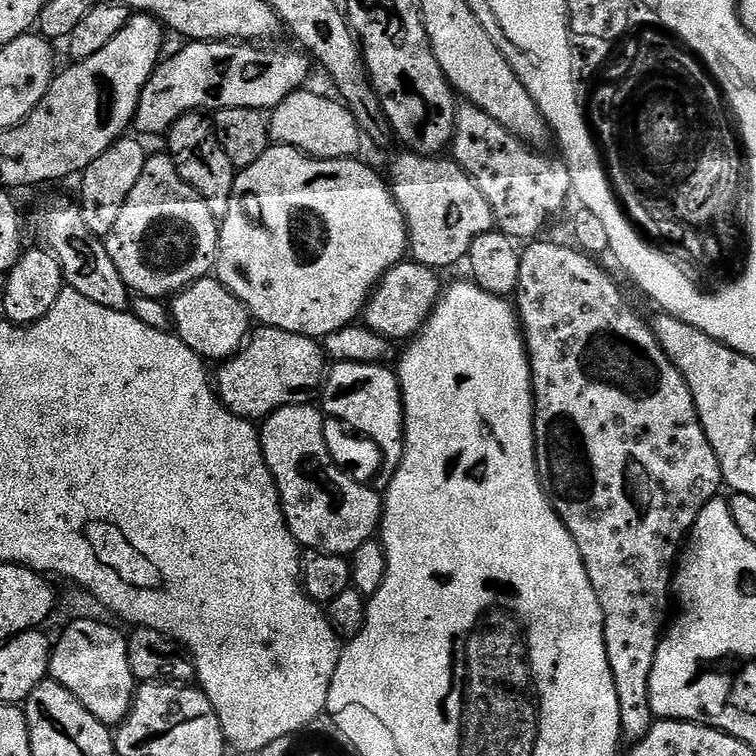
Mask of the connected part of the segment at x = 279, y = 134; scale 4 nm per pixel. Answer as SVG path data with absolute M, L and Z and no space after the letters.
M292 92L276 108L271 109L268 130L277 144L289 144L309 156L321 158L352 158L357 155L362 141L360 123L343 102L316 92Z

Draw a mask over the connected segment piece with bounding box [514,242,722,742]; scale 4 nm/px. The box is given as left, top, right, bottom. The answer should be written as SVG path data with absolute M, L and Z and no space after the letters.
M532 242L527 249L526 247L520 254L520 273L518 274L518 286L514 293L514 307L518 313L520 327L524 338L524 346L528 349L528 365L532 371L532 406L534 409L534 419L536 421L536 469L540 475L540 485L544 487L544 492L548 495L549 502L554 506L554 510L560 516L560 521L566 526L566 530L570 530L570 534L574 538L574 542L578 546L578 550L582 554L582 562L586 566L586 574L590 578L590 586L594 586L594 594L598 594L598 602L602 606L602 614L604 615L604 641L606 642L606 654L610 662L610 670L614 678L614 686L618 690L618 714L620 715L620 734L625 741L635 742L641 740L646 733L652 728L654 717L652 707L650 706L650 670L654 666L654 658L656 651L660 645L660 637L666 628L666 620L664 624L664 615L668 612L668 600L670 604L670 589L672 587L672 577L674 575L674 565L677 563L678 557L682 551L682 545L688 539L688 533L691 532L694 522L698 518L698 514L702 510L702 506L706 506L706 502L717 499L719 488L722 488L722 470L718 458L714 454L714 450L710 446L710 442L706 438L706 434L702 430L702 422L698 418L698 410L694 406L694 398L690 394L690 390L684 381L684 375L670 362L670 358L662 350L662 346L657 342L656 336L652 333L649 321L643 320L634 309L628 305L628 300L624 297L624 292L618 285L612 281L612 276L604 268L599 268L597 261L589 256L586 252L581 252L575 246L567 248L564 244L536 244L540 242Z

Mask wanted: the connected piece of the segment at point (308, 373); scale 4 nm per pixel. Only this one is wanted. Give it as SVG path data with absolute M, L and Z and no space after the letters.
M257 327L244 341L244 347L235 356L228 357L214 372L214 387L220 401L243 420L263 422L267 416L286 406L309 403L321 391L326 375L326 353L319 339L302 334L290 334L290 330Z

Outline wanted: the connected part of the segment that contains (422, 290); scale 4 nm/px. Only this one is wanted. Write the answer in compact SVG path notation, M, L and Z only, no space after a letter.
M408 258L393 266L372 289L362 313L363 327L374 330L393 342L407 342L428 320L432 307L440 298L442 283L435 271Z

